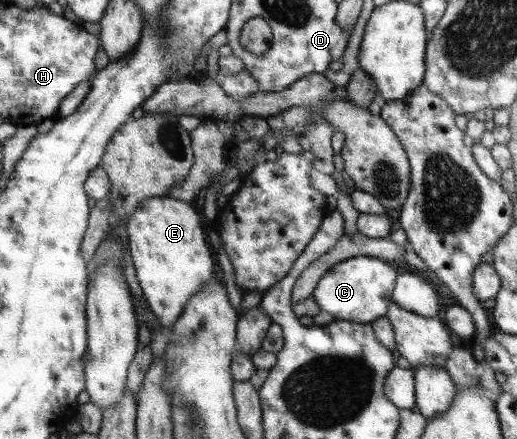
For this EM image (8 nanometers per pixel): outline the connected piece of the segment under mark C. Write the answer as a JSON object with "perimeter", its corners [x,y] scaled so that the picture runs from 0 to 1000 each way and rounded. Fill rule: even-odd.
{"perimeter":[[[721,583],[679,585],[629,617],[600,677],[619,708],[636,713],[646,729],[716,740],[747,718],[760,645],[766,645],[764,613],[749,604],[749,595],[733,595]]]}

